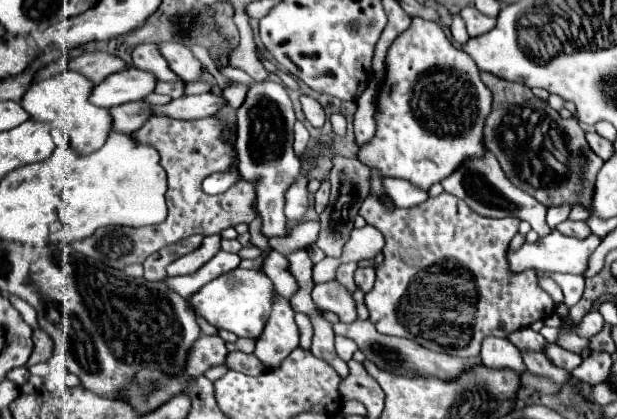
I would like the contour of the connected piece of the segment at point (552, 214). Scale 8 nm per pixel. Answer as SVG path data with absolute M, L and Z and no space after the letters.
M563 203L563 207L551 207L547 211L547 223L549 223L549 227L553 229L557 223L565 221L569 217L569 211L571 211L571 207L565 205L565 203Z

